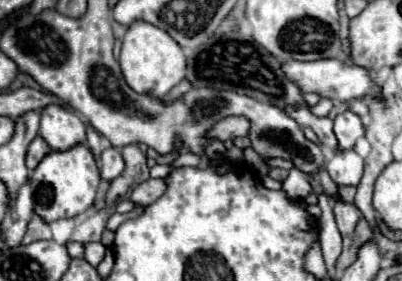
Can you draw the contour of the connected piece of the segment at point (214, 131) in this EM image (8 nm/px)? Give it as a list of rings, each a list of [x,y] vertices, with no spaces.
[[[224,117],[220,123],[216,123],[210,129],[208,135],[218,137],[220,141],[226,141],[226,139],[248,135],[248,129],[250,129],[250,121],[246,117]]]

